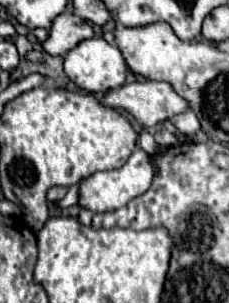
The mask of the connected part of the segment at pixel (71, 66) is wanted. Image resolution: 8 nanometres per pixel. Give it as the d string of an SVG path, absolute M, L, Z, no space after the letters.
M90 38L78 44L78 48L72 48L66 58L64 58L64 72L66 76L86 92L108 92L112 88L120 88L126 82L126 62L122 52L114 46L108 44L104 38Z

